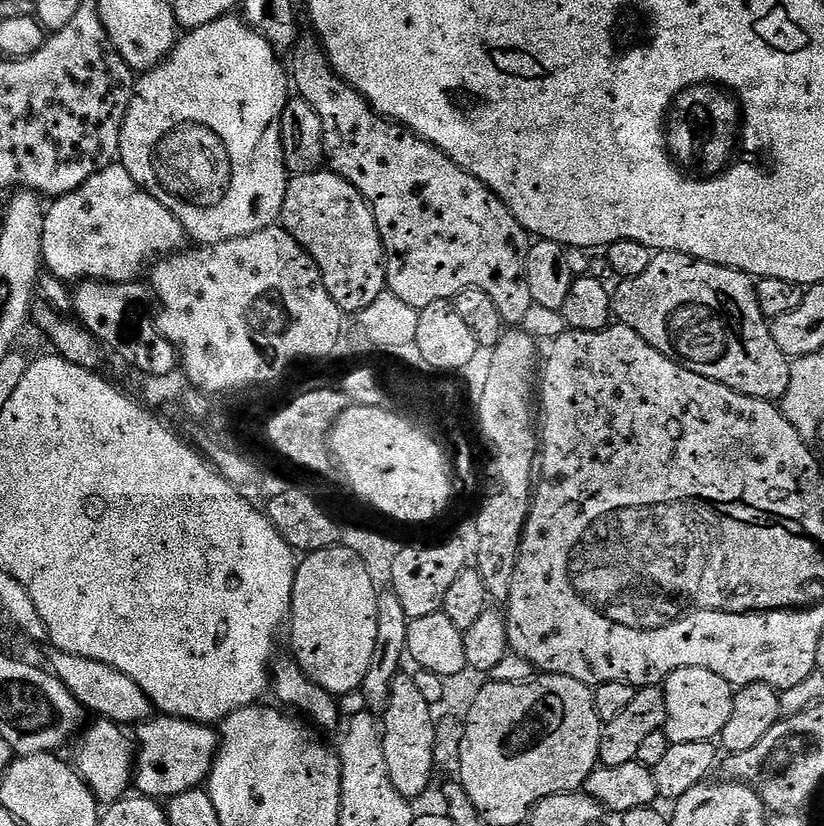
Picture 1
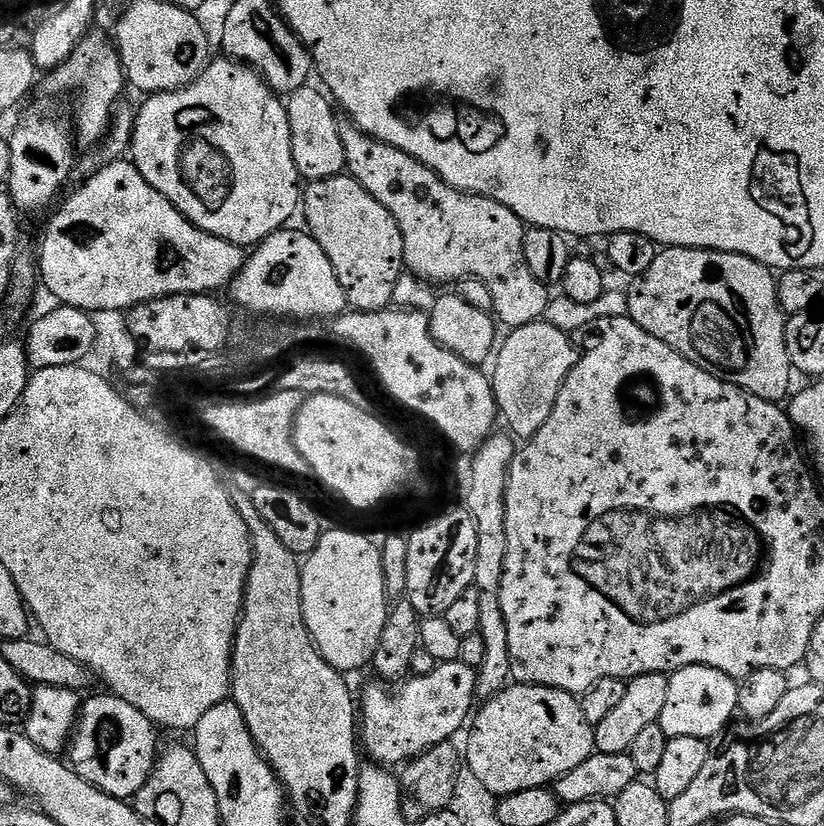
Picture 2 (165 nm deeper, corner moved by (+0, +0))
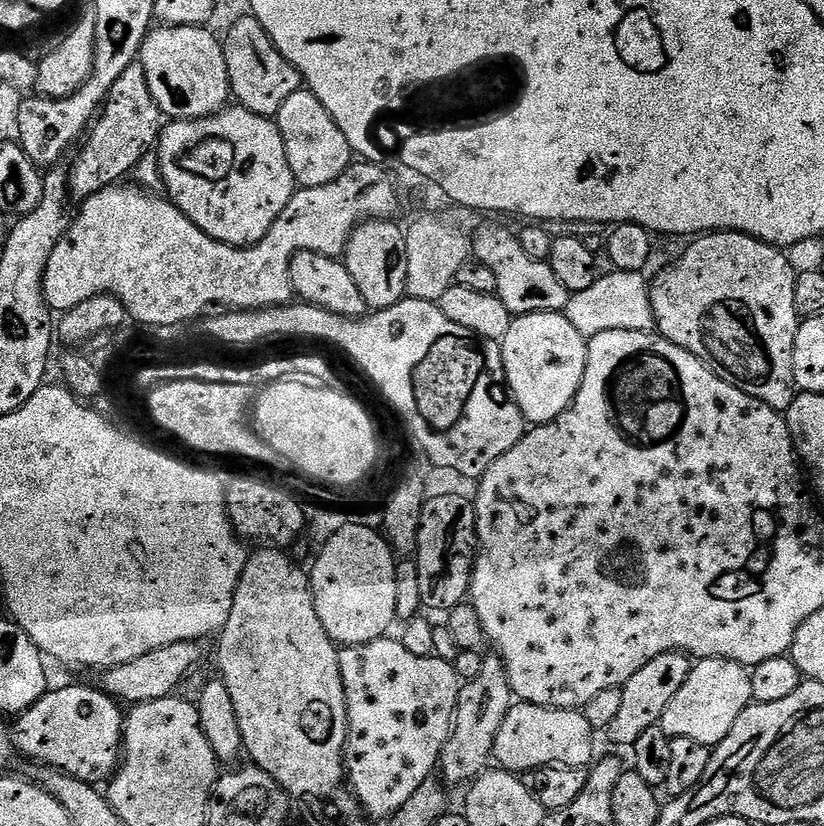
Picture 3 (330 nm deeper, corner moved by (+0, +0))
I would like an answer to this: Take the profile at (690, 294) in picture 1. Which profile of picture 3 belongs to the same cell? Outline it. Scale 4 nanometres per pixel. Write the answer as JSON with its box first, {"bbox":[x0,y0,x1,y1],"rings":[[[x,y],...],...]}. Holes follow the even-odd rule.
{"bbox":[650,232,801,413],"rings":[[[709,232],[702,236],[697,236],[691,241],[692,244],[680,257],[676,264],[669,268],[664,268],[650,280],[650,306],[654,306],[654,318],[656,319],[656,332],[669,340],[674,346],[694,354],[703,364],[708,367],[718,378],[738,386],[746,394],[750,394],[755,400],[761,400],[766,406],[770,406],[776,412],[787,413],[788,407],[794,402],[798,394],[796,379],[794,378],[794,338],[798,338],[801,317],[794,306],[794,288],[798,268],[788,261],[789,253],[781,250],[774,244],[768,244],[764,240],[755,240],[752,236],[747,236],[744,232]]]}

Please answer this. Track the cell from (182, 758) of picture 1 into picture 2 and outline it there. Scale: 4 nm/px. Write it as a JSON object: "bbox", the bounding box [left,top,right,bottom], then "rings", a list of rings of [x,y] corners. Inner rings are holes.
{"bbox":[70,694,162,802],"rings":[[[111,694],[92,696],[83,701],[80,719],[70,741],[70,767],[90,786],[125,802],[131,801],[146,786],[158,763],[162,743],[156,737],[157,725],[142,710]]]}

